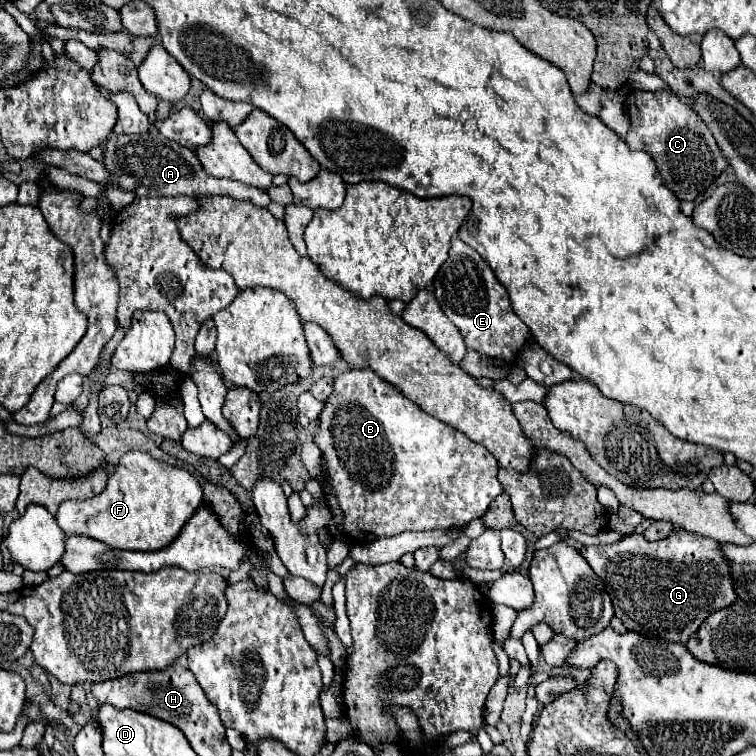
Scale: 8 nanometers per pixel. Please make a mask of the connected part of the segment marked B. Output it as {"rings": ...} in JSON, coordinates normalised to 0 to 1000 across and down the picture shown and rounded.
{"rings":[[[466,488],[450,499],[444,499],[442,504],[442,517],[431,530],[431,541],[423,549],[423,562],[421,562],[421,575],[415,578],[418,589],[429,597],[434,618],[437,618],[437,628],[439,628],[439,644],[447,655],[450,671],[458,681],[458,692],[455,697],[460,700],[463,710],[468,716],[492,716],[500,710],[519,710],[534,702],[569,702],[569,700],[598,700],[598,697],[614,697],[616,692],[622,692],[624,687],[638,684],[648,665],[664,652],[664,642],[656,634],[659,626],[659,612],[656,607],[640,594],[640,589],[627,586],[624,581],[619,581],[614,573],[603,570],[601,565],[585,560],[582,554],[566,549],[563,544],[558,544],[548,530],[540,530],[521,509],[513,509],[508,501],[503,501],[497,493],[492,493],[492,488]]]}

